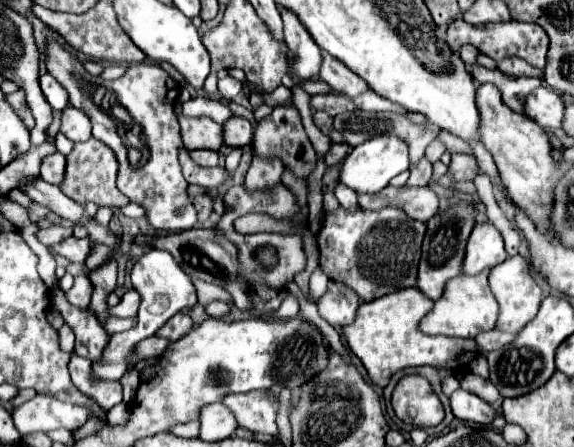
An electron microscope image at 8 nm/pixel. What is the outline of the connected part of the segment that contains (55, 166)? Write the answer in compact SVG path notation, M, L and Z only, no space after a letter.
M60 151L50 153L48 157L44 157L44 163L42 163L42 179L58 185L62 181L64 165L66 165L66 161L64 161L64 155Z

